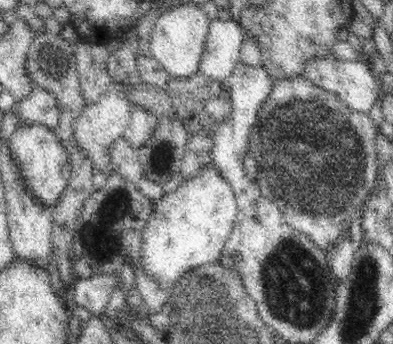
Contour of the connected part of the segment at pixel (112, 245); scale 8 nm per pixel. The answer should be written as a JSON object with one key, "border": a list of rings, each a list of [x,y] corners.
{"border":[[[110,173],[106,177],[105,187],[94,192],[83,205],[81,215],[77,219],[73,241],[70,247],[71,264],[73,264],[76,279],[87,279],[97,274],[113,275],[120,271],[123,258],[129,258],[136,267],[134,283],[142,297],[139,312],[144,319],[149,315],[157,315],[169,297],[158,287],[156,281],[149,279],[141,272],[141,232],[155,207],[153,200],[141,195],[135,187],[125,181],[120,175]]]}

